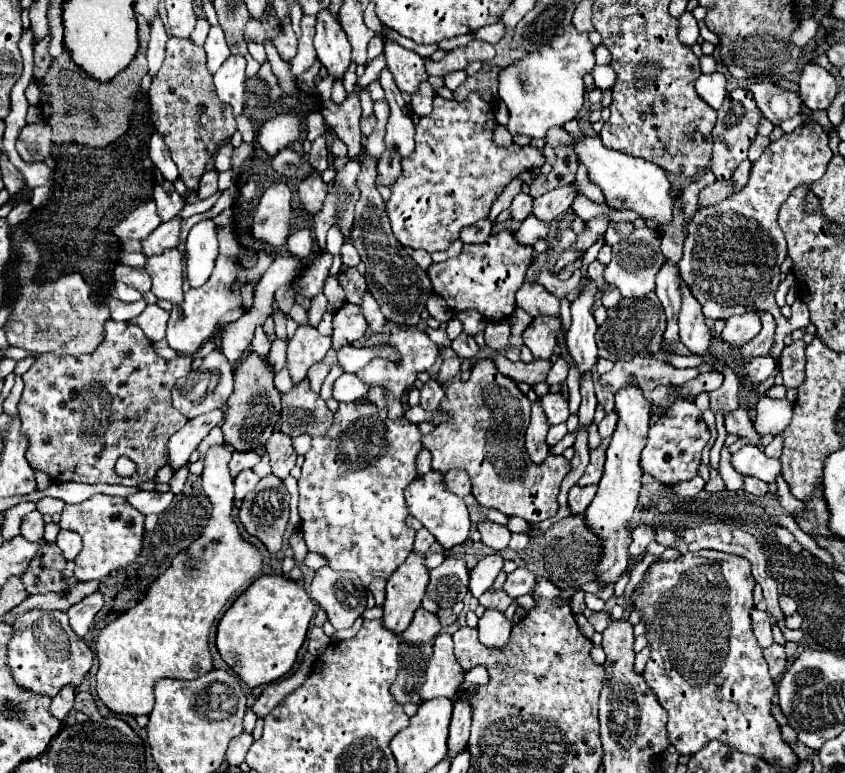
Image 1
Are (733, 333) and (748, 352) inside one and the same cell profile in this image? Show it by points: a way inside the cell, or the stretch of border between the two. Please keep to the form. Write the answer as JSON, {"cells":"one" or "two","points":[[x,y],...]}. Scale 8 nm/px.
{"cells":"two","points":[[740,348],[751,341],[762,329],[760,314]]}

